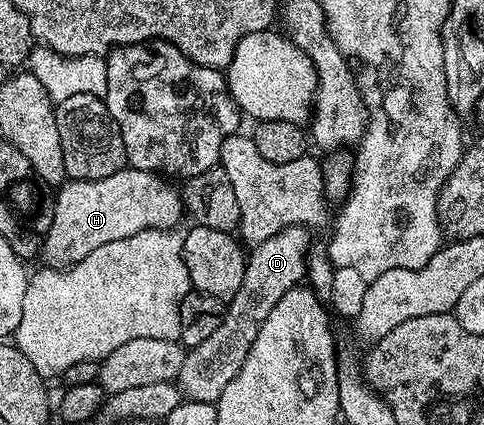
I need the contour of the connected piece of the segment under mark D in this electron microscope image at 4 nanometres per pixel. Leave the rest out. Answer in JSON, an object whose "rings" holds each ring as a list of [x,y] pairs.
{"rings":[[[303,225],[284,227],[277,235],[255,244],[247,252],[242,286],[238,289],[238,293],[234,293],[232,299],[227,300],[222,325],[218,325],[218,329],[214,329],[214,334],[206,337],[202,345],[191,348],[184,356],[184,364],[178,376],[178,386],[185,400],[193,403],[216,404],[222,397],[222,389],[226,389],[226,385],[234,381],[234,377],[242,369],[242,361],[246,361],[246,353],[250,353],[250,345],[254,345],[254,337],[258,337],[258,329],[262,329],[262,321],[270,317],[270,309],[274,309],[274,305],[278,305],[278,301],[287,291],[305,278],[306,260],[310,254],[308,235],[310,235],[309,228]]]}

